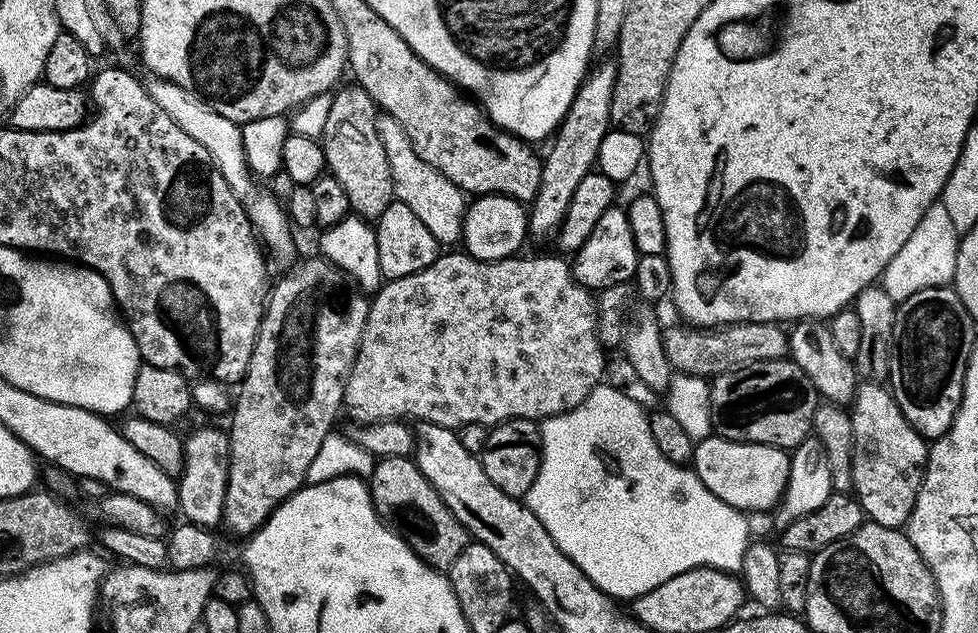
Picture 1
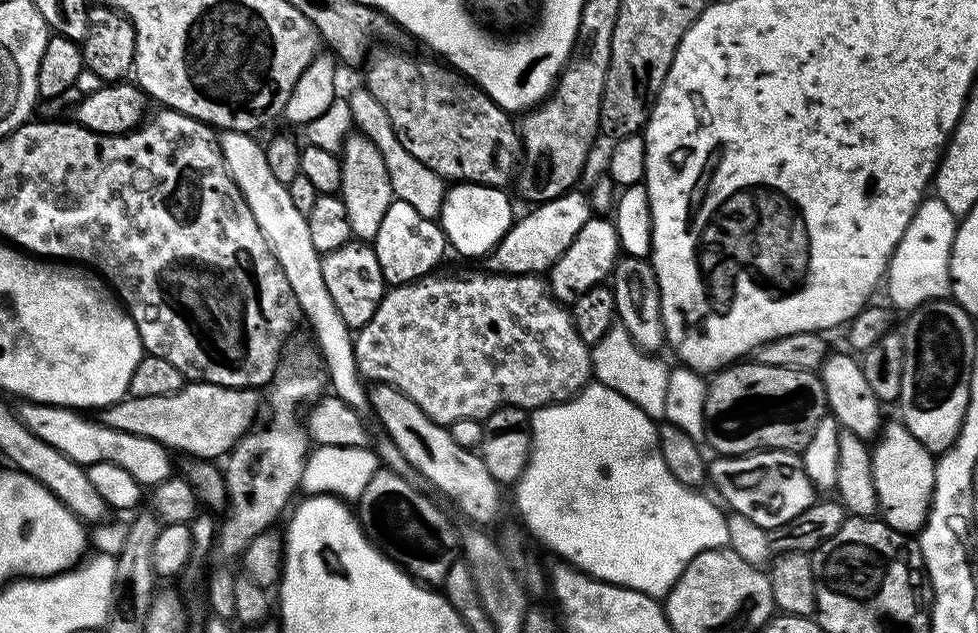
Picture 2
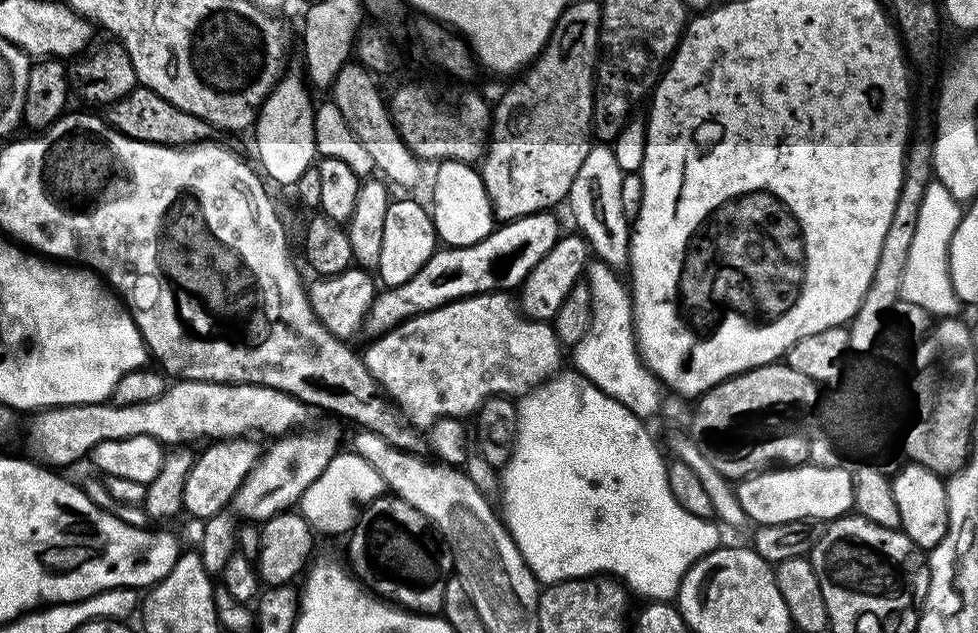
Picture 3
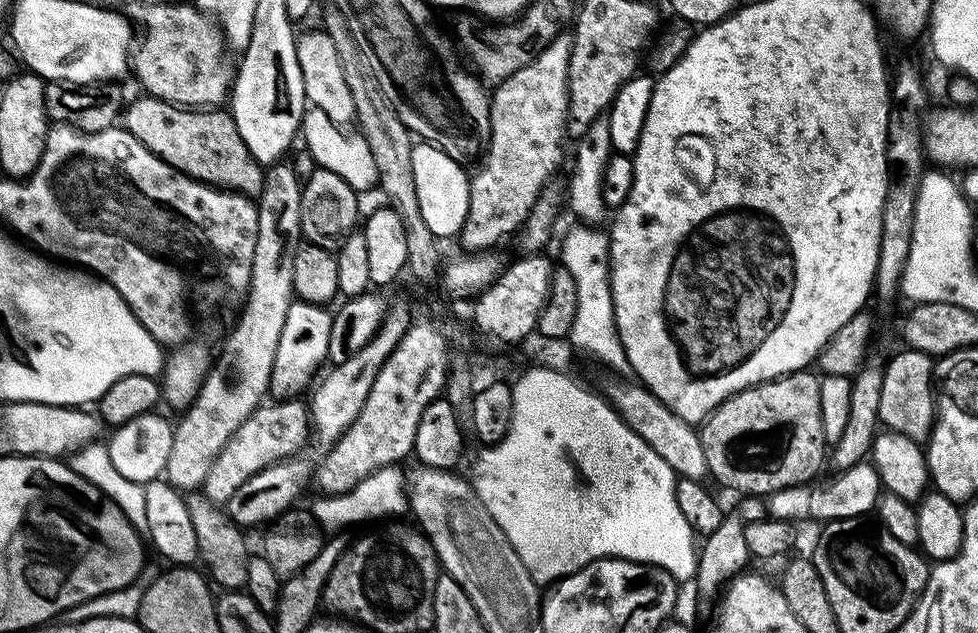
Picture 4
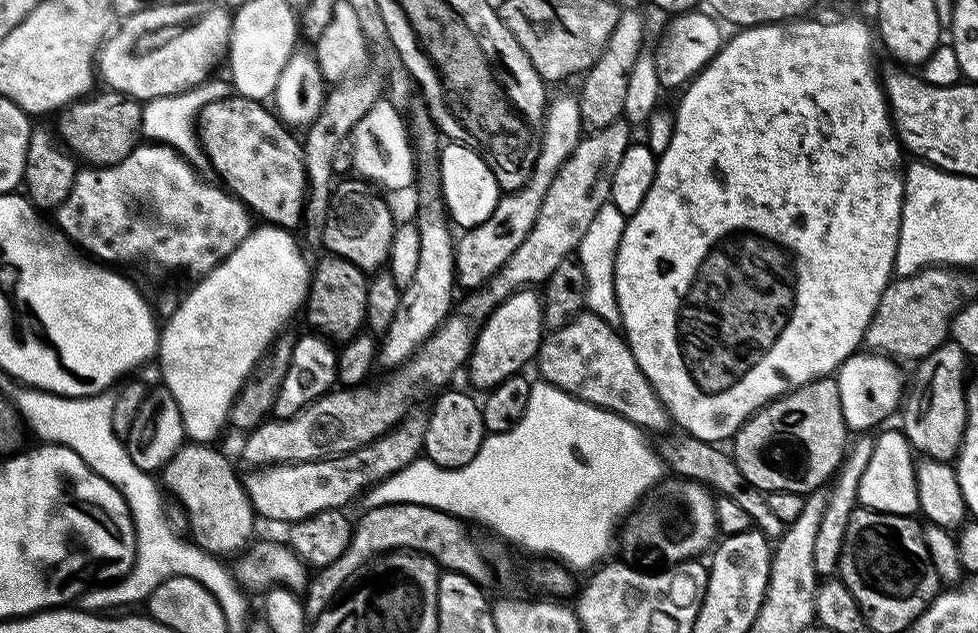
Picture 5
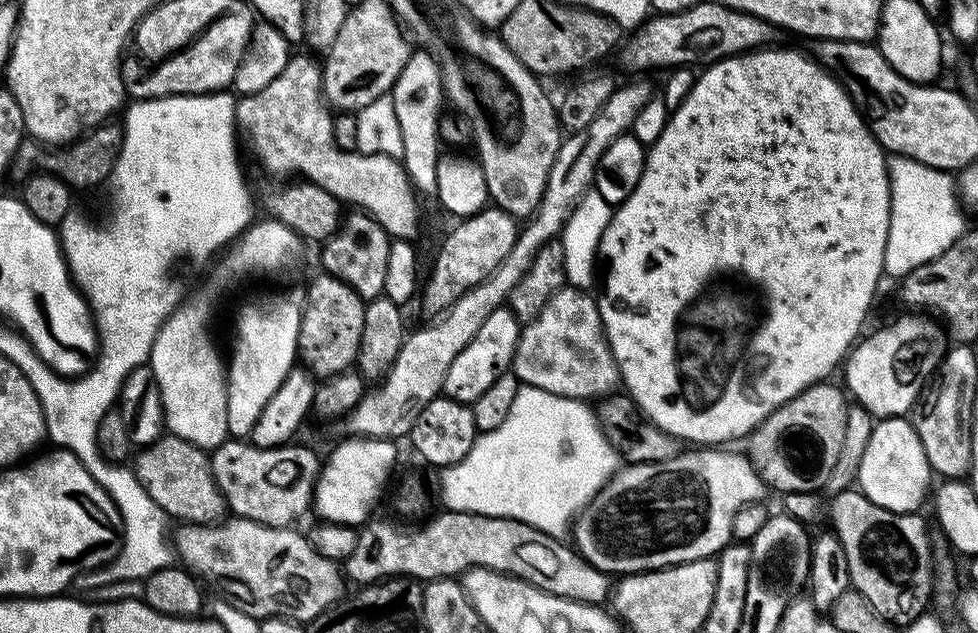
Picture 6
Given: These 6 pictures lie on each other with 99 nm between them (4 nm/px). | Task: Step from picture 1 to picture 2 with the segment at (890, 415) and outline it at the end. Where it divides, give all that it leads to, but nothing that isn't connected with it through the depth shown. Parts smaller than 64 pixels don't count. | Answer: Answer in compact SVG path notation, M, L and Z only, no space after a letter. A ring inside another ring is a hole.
M885 423L870 448L874 490L878 494L878 512L884 523L889 528L893 528L895 532L901 534L912 532L912 534L916 534L928 521L928 512L932 508L932 491L936 481L936 460L933 453L926 451L922 446L922 442L918 442L918 438L914 438L914 434L910 434L910 430L906 430L904 423L895 423Z

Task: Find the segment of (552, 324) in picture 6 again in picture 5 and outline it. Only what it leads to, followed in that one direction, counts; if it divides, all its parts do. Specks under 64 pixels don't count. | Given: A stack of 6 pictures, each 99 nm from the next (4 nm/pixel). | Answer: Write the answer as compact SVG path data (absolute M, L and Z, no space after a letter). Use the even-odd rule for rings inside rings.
M584 310L567 320L563 327L549 331L536 357L539 377L577 400L620 414L642 430L660 432L671 426L671 416L637 366L627 341L613 328L609 321Z

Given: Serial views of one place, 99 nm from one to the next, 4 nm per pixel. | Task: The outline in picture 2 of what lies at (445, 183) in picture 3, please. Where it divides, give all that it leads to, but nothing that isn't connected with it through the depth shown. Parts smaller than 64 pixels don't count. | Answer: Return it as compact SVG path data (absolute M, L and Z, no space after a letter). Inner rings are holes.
M456 182L444 193L444 200L440 203L440 215L438 223L440 229L444 231L445 241L460 256L480 256L487 257L502 242L502 238L511 230L514 223L512 216L512 200L507 196L504 188L491 188L485 184L466 184Z

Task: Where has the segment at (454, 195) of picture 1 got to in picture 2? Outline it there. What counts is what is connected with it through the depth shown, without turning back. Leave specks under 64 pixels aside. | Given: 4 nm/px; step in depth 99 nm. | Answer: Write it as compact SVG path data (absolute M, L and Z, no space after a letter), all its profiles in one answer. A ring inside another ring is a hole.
M360 86L354 89L352 93L347 93L346 99L353 125L358 129L359 135L370 138L370 142L378 146L382 162L386 162L386 174L390 174L393 197L414 206L414 210L418 210L422 218L436 220L440 215L440 203L444 200L445 180L434 174L434 170L422 166L422 162L418 162L418 158L414 158L414 154L410 154L410 150L406 150L402 142L398 142L398 134L394 134L394 126L390 126L390 117L387 116L386 110L382 110L378 98L374 98L374 94L368 92L367 87Z

